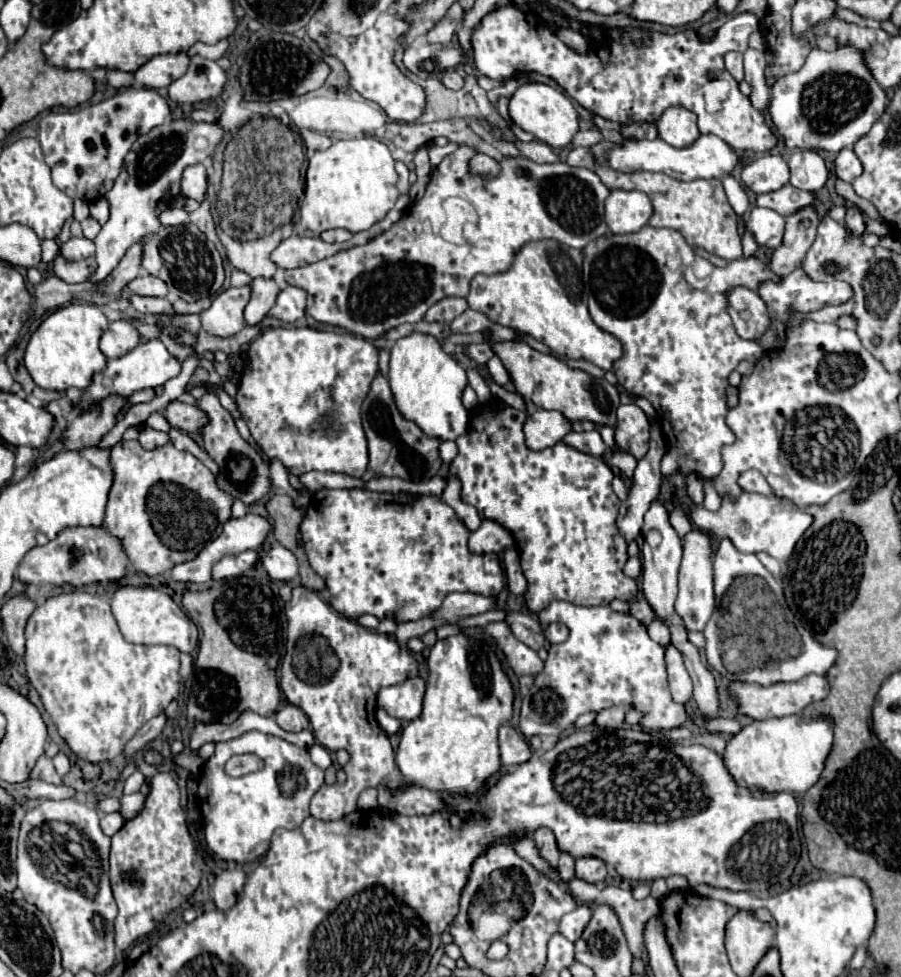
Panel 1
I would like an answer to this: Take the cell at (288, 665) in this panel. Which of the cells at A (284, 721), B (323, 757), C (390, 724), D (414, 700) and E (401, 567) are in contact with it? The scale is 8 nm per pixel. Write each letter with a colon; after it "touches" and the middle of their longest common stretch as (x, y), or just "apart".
A: touches (301, 709)
B: touches (324, 747)
C: touches (380, 726)
D: touches (390, 685)
E: touches (339, 612)

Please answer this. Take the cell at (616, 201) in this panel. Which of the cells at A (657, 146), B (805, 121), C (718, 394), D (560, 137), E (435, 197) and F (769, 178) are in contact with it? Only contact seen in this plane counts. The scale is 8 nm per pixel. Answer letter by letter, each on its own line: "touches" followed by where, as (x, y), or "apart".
A: apart
B: apart
C: touches (627, 232)
D: apart
E: touches (603, 211)
F: apart

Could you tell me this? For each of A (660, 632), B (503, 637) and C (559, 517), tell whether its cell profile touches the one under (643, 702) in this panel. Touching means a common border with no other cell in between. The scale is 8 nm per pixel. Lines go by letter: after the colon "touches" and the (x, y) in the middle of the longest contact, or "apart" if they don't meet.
A: touches (654, 640)
B: touches (541, 670)
C: touches (573, 603)

